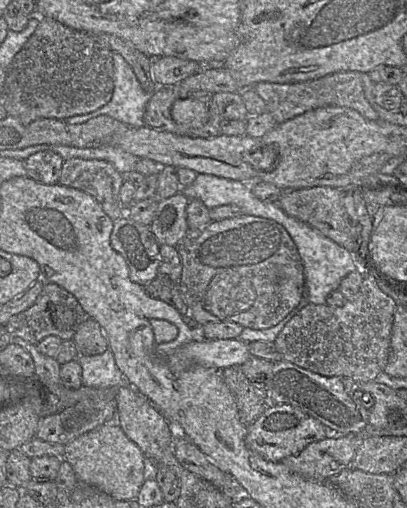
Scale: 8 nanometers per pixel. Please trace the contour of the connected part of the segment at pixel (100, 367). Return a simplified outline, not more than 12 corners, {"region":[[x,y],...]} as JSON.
{"region":[[111,350],[79,355],[82,385],[118,389],[125,383]]}

